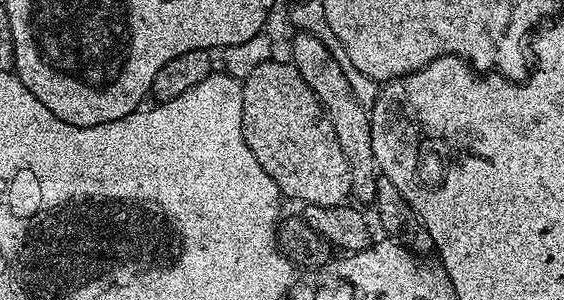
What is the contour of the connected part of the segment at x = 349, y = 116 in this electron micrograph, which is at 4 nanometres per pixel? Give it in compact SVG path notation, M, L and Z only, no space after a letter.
M297 32L294 37L291 63L299 70L303 82L311 86L315 98L321 100L331 126L335 126L335 138L339 138L339 150L343 150L345 160L349 163L352 199L376 201L379 173L375 154L371 150L371 122L366 105L361 104L359 98L355 98L355 90L351 90L351 82L347 82L339 62L335 62L331 50L327 50L327 46L323 46L323 42L315 38L315 34Z

